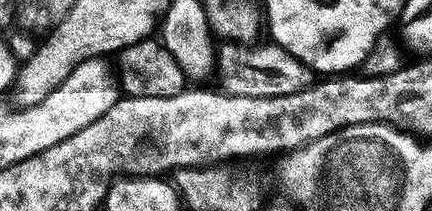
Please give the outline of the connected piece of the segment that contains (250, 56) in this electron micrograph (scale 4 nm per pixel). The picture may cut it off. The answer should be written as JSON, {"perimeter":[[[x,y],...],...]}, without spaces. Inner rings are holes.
{"perimeter":[[[223,42],[217,48],[217,78],[223,82],[222,91],[230,96],[244,96],[245,98],[277,98],[285,94],[297,94],[313,84],[313,73],[309,66],[305,66],[293,54],[289,54],[274,42],[266,42],[260,46],[247,47],[234,42]]]}

